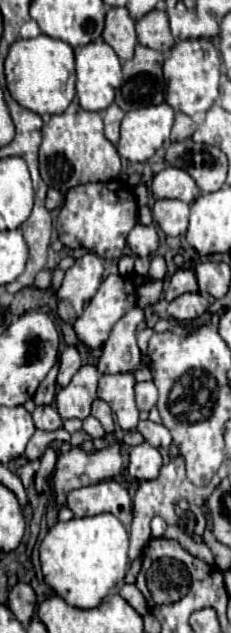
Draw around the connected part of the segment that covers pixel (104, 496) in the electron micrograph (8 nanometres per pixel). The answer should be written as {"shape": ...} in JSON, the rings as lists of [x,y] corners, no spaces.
{"shape":[[[104,480],[92,486],[84,486],[78,490],[72,490],[68,494],[66,506],[74,512],[74,516],[96,516],[102,512],[114,514],[124,524],[132,522],[132,500],[128,490],[114,482]]]}

